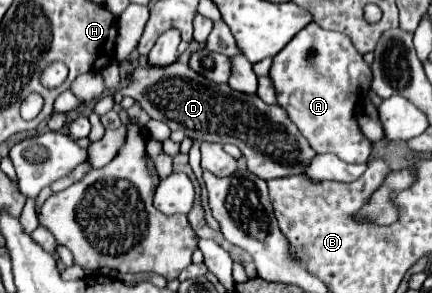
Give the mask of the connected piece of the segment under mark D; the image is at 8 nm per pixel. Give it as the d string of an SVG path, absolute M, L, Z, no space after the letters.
M183 61L167 67L135 69L135 81L123 89L123 95L139 101L151 119L163 121L171 131L183 131L197 141L237 145L247 161L247 169L263 181L303 175L305 165L317 155L279 105L265 105L257 95L235 93L229 85L215 85Z

